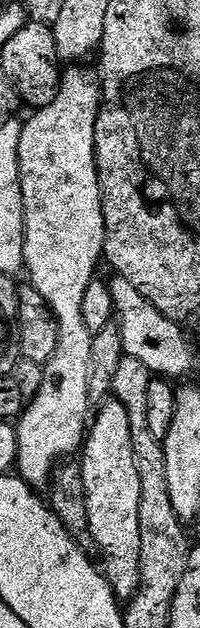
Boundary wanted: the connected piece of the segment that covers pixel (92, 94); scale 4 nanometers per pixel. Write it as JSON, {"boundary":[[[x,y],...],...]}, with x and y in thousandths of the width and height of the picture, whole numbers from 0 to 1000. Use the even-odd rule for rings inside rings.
{"boundary":[[[340,107],[315,111],[300,131],[300,150],[220,174],[185,174],[155,182],[160,188],[115,194],[100,209],[100,226],[90,228],[90,260],[100,261],[100,296],[110,298],[110,330],[120,331],[120,428],[145,435],[150,452],[230,476],[230,482],[260,490],[260,500],[290,508],[290,559],[240,573],[220,583],[220,602],[210,616],[180,632],[135,640],[130,650],[90,666],[80,685],[80,739],[90,758],[150,774],[220,775],[245,771],[260,748],[305,739],[360,720],[395,717],[430,701],[430,685],[450,677],[450,634],[440,631],[440,592],[450,591],[450,553],[460,551],[460,533],[430,527],[430,514],[410,514],[410,470],[430,470],[430,457],[485,439],[480,427],[510,422],[520,406],[520,338],[500,311],[500,287],[480,271],[480,185],[500,180],[500,162],[510,159],[510,142],[490,134],[475,115],[420,107]]]}

